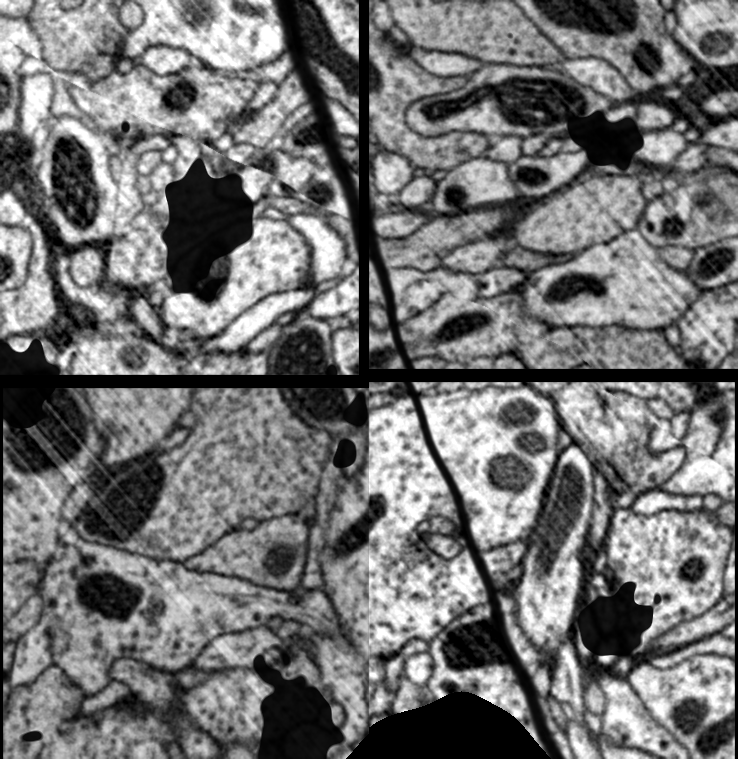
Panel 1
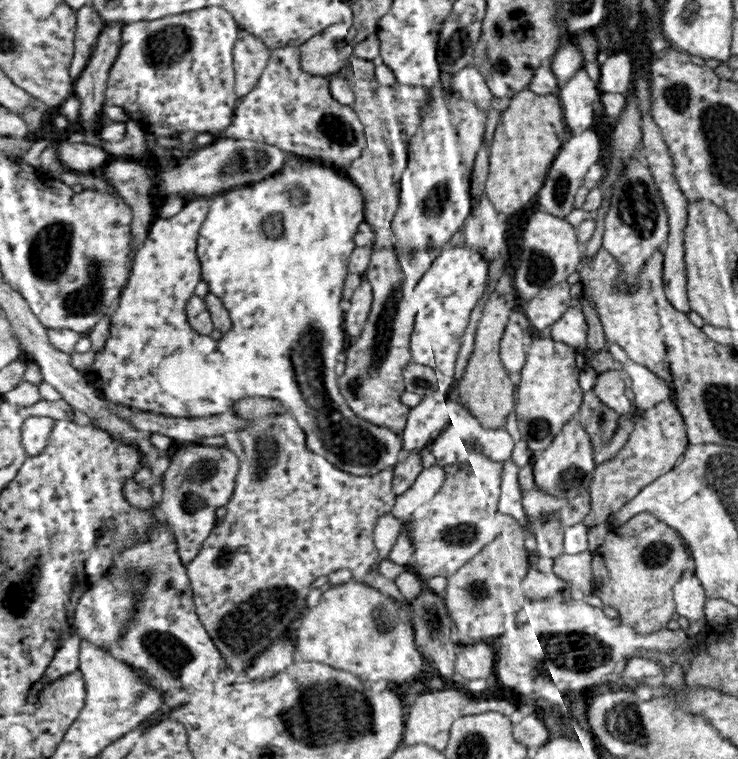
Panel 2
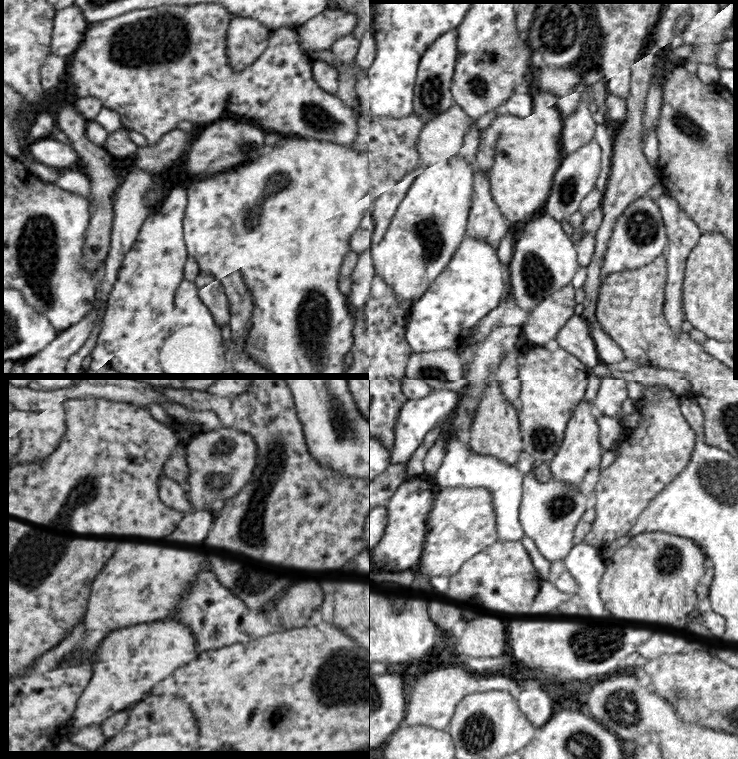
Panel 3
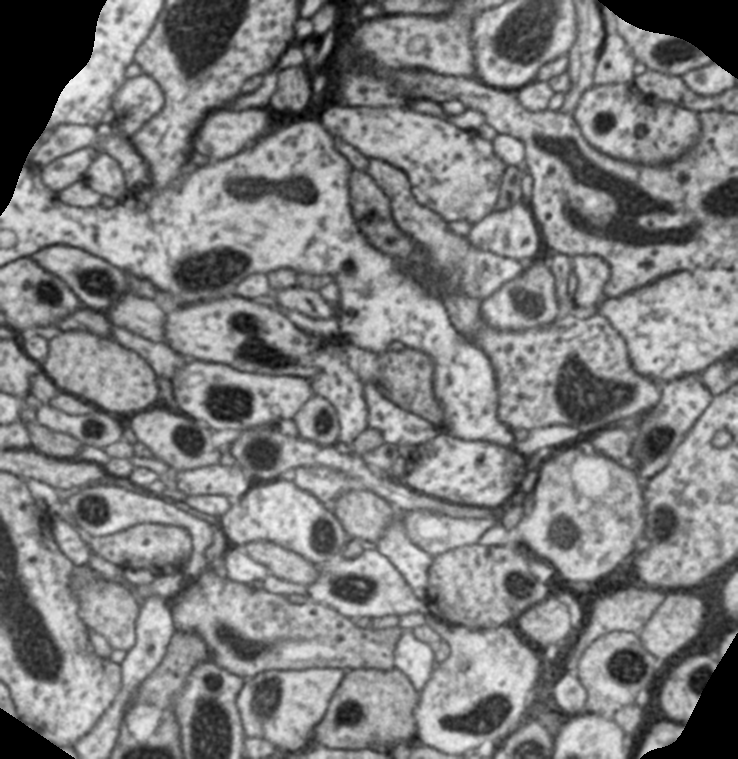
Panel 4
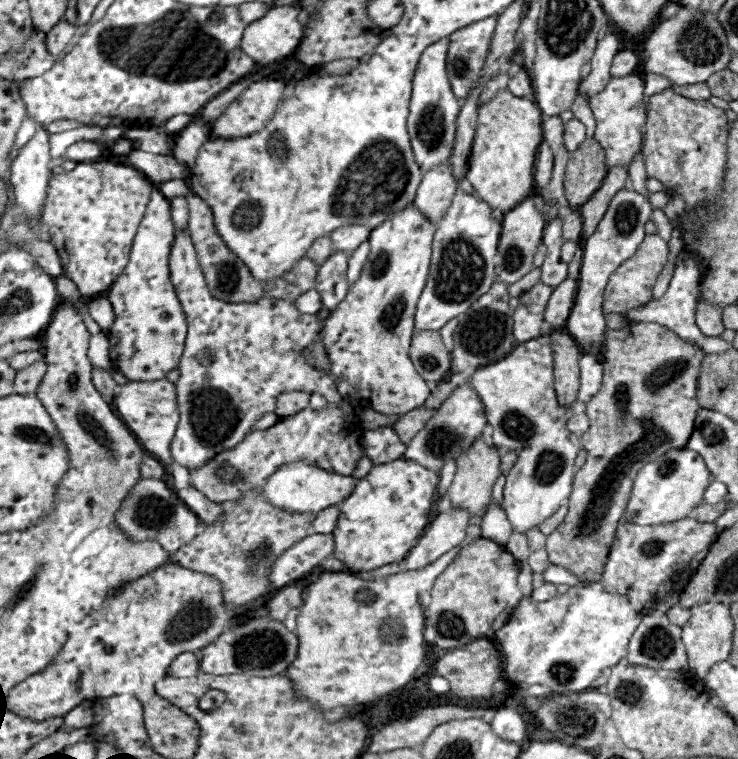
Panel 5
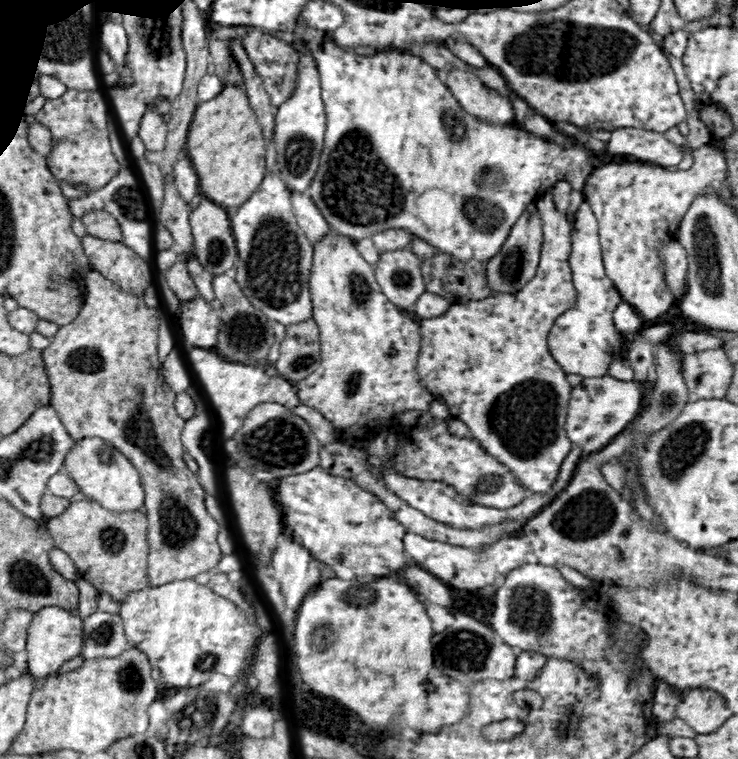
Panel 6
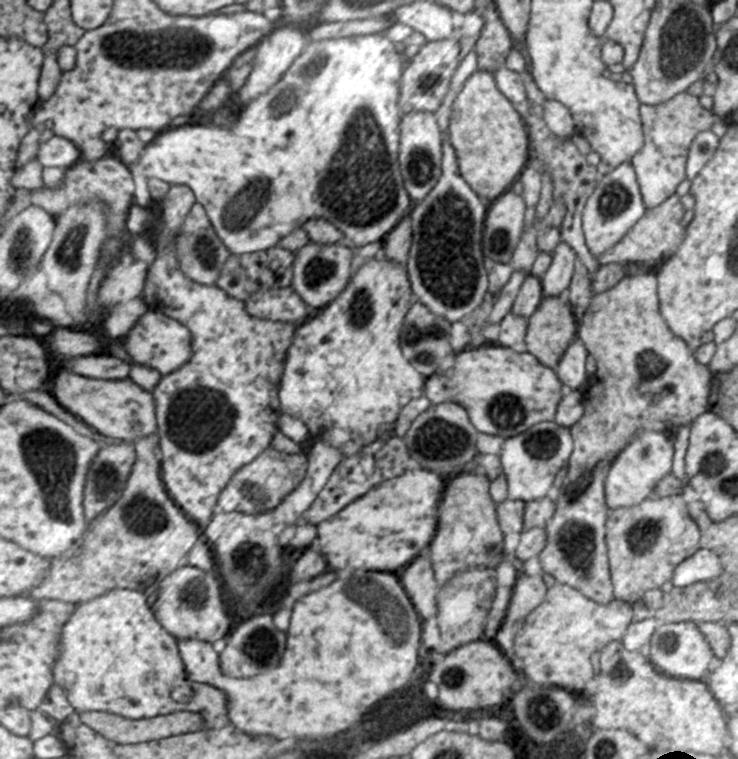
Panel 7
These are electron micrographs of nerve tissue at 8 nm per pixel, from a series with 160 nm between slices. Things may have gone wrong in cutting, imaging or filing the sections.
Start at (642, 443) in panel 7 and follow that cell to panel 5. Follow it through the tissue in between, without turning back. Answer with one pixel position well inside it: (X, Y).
(670, 488)

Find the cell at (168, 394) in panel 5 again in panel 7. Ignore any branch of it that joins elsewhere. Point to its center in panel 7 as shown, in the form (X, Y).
(119, 409)

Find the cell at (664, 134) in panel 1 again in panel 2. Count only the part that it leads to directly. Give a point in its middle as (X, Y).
(577, 94)

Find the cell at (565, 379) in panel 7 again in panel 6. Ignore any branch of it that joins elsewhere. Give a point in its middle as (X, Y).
(176, 376)

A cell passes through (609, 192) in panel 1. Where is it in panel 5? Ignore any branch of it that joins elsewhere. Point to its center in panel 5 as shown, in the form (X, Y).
(508, 135)

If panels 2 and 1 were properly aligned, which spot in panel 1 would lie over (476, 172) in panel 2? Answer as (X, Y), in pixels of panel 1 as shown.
(566, 264)

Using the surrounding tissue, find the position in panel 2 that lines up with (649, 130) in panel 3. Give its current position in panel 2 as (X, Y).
(641, 117)

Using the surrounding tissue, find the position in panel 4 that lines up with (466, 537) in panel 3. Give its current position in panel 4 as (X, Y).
(439, 534)

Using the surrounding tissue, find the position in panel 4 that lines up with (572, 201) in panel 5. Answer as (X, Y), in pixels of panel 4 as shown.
(106, 447)

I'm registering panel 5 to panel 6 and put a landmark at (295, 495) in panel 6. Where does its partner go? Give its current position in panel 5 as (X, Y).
(424, 490)

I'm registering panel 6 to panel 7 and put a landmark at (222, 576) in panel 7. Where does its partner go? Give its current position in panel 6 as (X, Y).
(506, 578)

